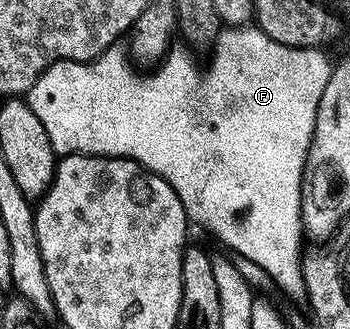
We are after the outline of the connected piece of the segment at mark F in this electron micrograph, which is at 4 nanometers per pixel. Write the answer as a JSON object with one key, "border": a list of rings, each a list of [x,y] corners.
{"border":[[[243,25],[240,27],[227,26],[223,29],[221,33],[218,34],[217,41],[212,44],[214,56],[211,57],[210,64],[207,65],[206,71],[201,71],[201,69],[198,68],[197,61],[185,51],[185,49],[187,50],[185,46],[182,46],[183,48],[178,46],[179,45],[171,46],[170,50],[166,52],[164,58],[157,64],[159,67],[155,69],[154,75],[134,75],[133,65],[135,66],[135,64],[132,62],[131,56],[127,54],[123,48],[122,52],[120,49],[121,46],[118,45],[110,47],[99,59],[93,59],[91,63],[73,63],[71,59],[62,59],[42,72],[36,81],[36,85],[32,85],[32,89],[28,92],[28,102],[32,113],[36,113],[36,117],[40,119],[40,125],[44,127],[44,133],[48,133],[50,144],[54,146],[55,152],[61,153],[62,155],[100,155],[103,157],[117,157],[119,159],[133,159],[134,162],[140,163],[142,166],[147,167],[149,171],[154,172],[155,175],[159,175],[164,181],[168,181],[168,185],[172,185],[176,197],[180,197],[180,201],[186,210],[187,220],[189,220],[191,224],[199,223],[200,226],[207,227],[224,246],[231,247],[236,254],[243,255],[248,262],[255,263],[262,271],[267,271],[267,273],[270,274],[271,281],[274,282],[288,298],[300,299],[300,301],[305,300],[306,278],[302,276],[302,265],[304,262],[304,246],[302,247],[302,243],[304,244],[304,232],[302,229],[302,184],[304,182],[304,174],[302,175],[302,170],[306,167],[306,151],[308,155],[314,142],[314,122],[316,122],[316,113],[320,105],[320,97],[324,93],[324,85],[328,85],[328,81],[330,80],[332,63],[326,60],[325,50],[317,47],[289,47],[288,45],[280,45],[276,41],[272,41],[272,37],[268,37],[254,25]]]}

